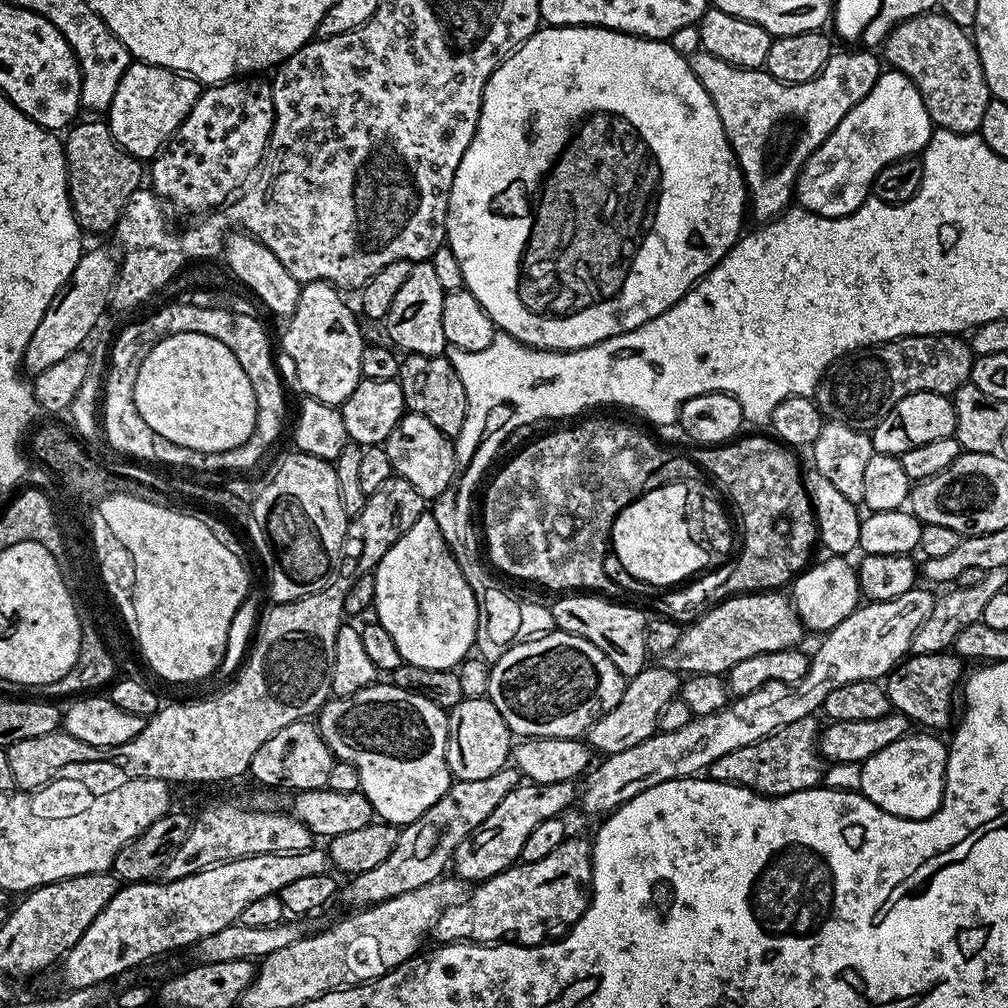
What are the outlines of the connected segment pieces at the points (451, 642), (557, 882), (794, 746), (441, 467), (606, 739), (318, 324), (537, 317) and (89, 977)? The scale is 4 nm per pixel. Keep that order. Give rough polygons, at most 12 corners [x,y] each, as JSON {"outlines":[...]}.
{"outlines":[[[432,514],[374,569],[401,661],[452,670],[482,625]],[[592,846],[477,883],[432,927],[437,945],[535,946],[592,898]],[[798,718],[730,750],[711,779],[789,796],[822,780],[822,724]],[[425,416],[388,436],[393,473],[434,501],[457,479],[453,441]],[[646,666],[592,723],[593,753],[622,754],[656,735],[682,676]],[[326,280],[300,289],[284,352],[303,395],[343,405],[360,324]],[[668,40],[492,71],[447,247],[572,352],[674,306],[750,193]],[[323,847],[124,884],[63,957],[69,989],[191,949],[328,872]]]}

